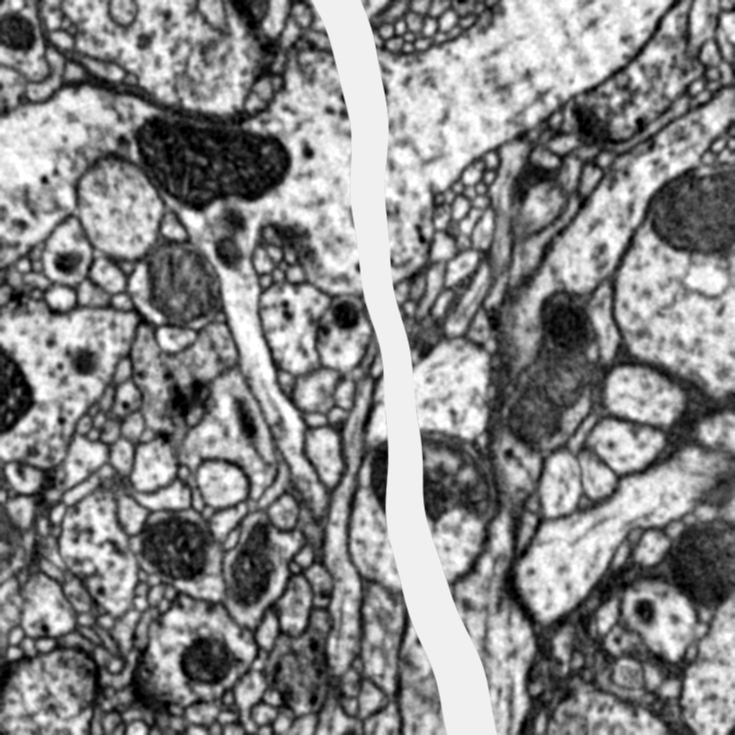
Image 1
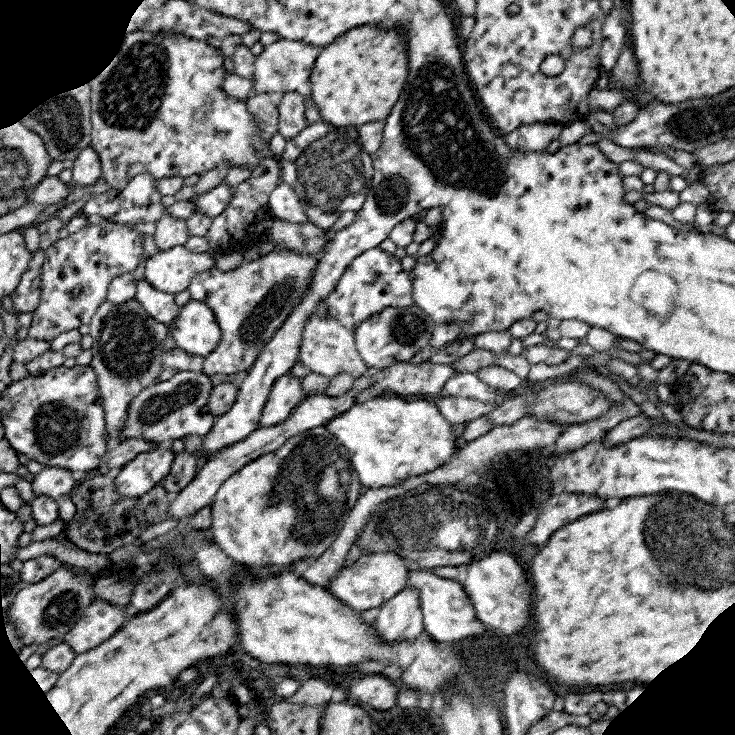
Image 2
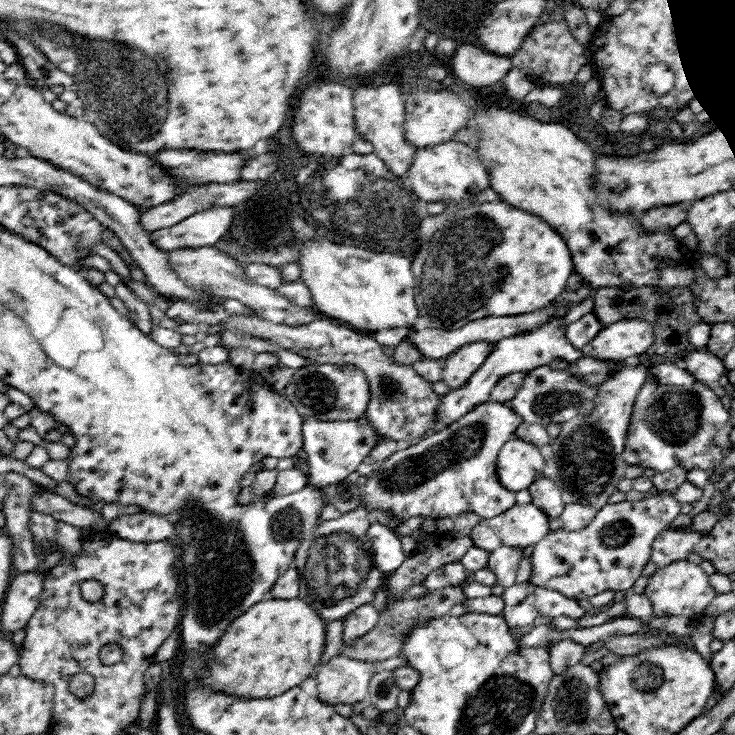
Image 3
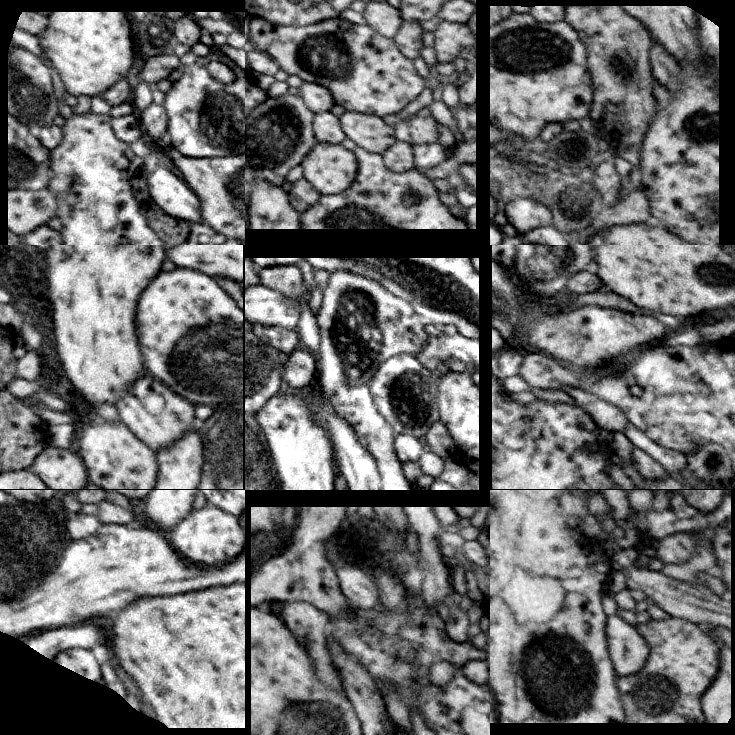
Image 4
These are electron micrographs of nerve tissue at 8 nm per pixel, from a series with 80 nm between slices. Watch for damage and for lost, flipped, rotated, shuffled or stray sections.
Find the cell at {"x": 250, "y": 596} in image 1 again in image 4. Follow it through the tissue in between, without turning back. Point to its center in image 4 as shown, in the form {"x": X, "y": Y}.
{"x": 270, "y": 213}

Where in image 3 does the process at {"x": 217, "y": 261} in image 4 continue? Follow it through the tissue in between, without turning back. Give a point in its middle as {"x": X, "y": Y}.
{"x": 525, "y": 352}

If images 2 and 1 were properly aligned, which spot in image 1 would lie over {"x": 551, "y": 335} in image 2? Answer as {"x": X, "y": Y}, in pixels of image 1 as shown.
{"x": 462, "y": 200}

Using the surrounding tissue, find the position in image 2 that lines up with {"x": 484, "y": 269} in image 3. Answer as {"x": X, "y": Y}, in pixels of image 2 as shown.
{"x": 291, "y": 499}

